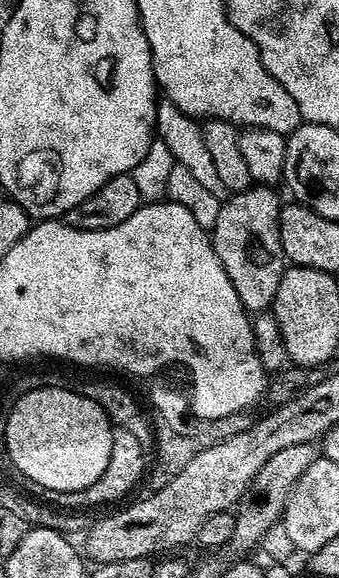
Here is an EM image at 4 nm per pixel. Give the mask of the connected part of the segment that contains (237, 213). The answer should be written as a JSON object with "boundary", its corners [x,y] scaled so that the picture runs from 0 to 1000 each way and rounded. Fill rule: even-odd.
{"boundary":[[[743,322],[726,325],[720,332],[696,332],[673,337],[667,344],[646,355],[646,369],[640,370],[640,384],[628,400],[619,403],[622,424],[634,427],[640,446],[652,453],[652,460],[664,460],[664,474],[676,474],[676,488],[687,488],[687,502],[699,502],[699,516],[711,516],[711,529],[723,529],[732,542],[776,543],[808,528],[811,510],[817,509],[817,495],[829,488],[841,469],[841,445],[835,427],[829,426],[829,405],[823,403],[823,362],[829,358],[829,344],[811,334],[814,327],[799,322]]]}

